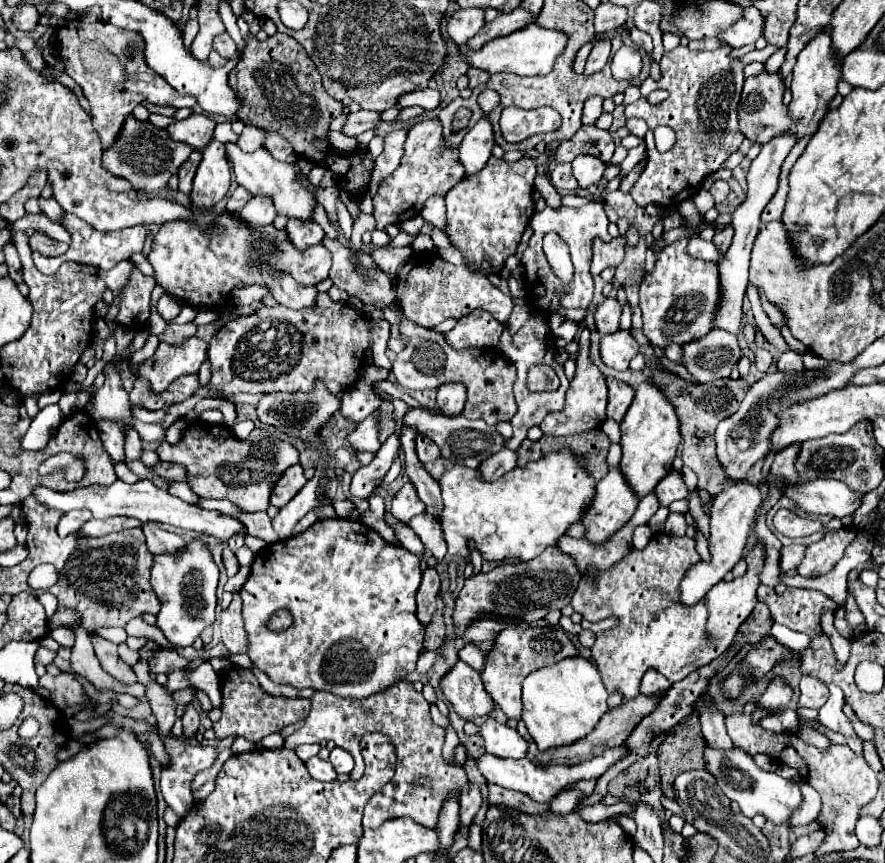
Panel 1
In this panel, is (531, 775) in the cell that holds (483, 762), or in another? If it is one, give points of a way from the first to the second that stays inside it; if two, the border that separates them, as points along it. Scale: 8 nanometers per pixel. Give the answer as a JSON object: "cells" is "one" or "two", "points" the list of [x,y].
{"cells":"one","points":[[529,784]]}

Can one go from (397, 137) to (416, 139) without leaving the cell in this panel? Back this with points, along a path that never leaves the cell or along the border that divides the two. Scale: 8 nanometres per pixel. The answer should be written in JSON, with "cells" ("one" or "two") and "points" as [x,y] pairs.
{"cells":"two","points":[[374,198],[379,184],[399,167],[410,128]]}

